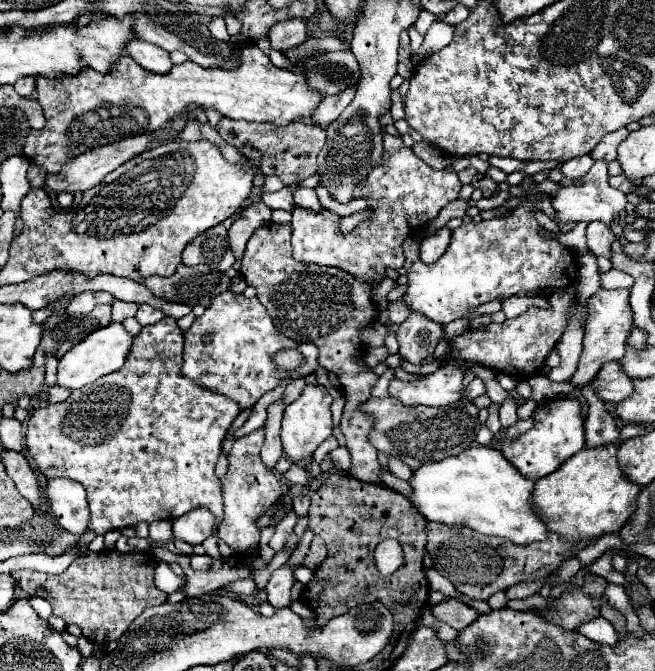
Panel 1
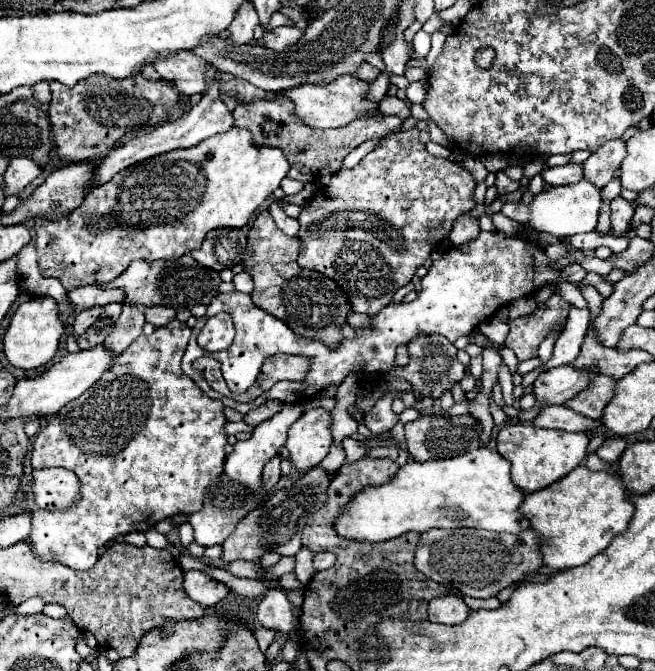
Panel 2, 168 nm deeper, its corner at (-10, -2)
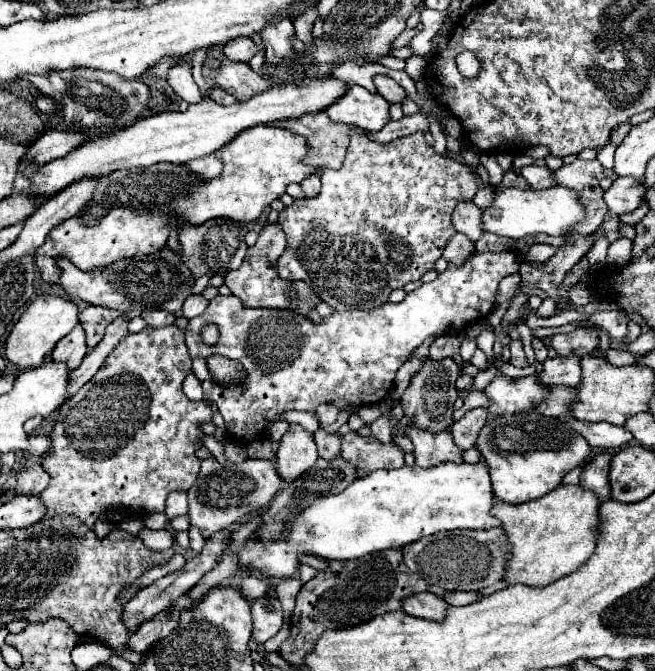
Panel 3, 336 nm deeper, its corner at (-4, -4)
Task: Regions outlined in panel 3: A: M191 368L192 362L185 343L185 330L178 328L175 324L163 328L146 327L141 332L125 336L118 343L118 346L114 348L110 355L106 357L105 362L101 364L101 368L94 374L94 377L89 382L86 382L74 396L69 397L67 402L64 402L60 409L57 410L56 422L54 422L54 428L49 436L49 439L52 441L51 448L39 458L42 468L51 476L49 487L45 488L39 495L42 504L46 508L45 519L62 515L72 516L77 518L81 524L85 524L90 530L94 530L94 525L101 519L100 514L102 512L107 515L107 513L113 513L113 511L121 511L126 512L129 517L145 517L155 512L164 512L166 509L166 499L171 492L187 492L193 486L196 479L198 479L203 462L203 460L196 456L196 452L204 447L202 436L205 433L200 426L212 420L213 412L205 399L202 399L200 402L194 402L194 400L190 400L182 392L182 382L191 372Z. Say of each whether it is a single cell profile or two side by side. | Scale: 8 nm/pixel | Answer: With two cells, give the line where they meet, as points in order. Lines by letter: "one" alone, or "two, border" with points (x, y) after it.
A: one

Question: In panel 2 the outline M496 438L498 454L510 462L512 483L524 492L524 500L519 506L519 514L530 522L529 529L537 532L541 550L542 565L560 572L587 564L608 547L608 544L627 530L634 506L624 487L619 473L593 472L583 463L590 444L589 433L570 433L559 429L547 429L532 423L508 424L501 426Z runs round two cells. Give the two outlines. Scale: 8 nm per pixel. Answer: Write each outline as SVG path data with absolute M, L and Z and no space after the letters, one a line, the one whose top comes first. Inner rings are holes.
M532 423L503 425L497 436L498 454L510 462L512 483L522 490L524 495L551 486L578 466L583 465L590 444L589 433L570 433L559 429L547 429L532 425Z
M583 464L551 486L524 495L524 500L521 501L519 506L519 514L528 519L528 522L530 522L529 529L537 532L541 545L542 565L560 572L587 564L594 556L608 547L608 544L617 534L627 530L632 515L634 515L634 506L629 497L630 495L618 472L593 472Z

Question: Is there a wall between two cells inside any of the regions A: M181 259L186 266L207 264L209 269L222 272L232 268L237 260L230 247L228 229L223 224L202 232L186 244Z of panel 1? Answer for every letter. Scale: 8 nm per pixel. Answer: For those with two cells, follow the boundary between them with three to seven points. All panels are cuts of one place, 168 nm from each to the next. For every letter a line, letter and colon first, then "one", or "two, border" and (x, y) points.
A: one

